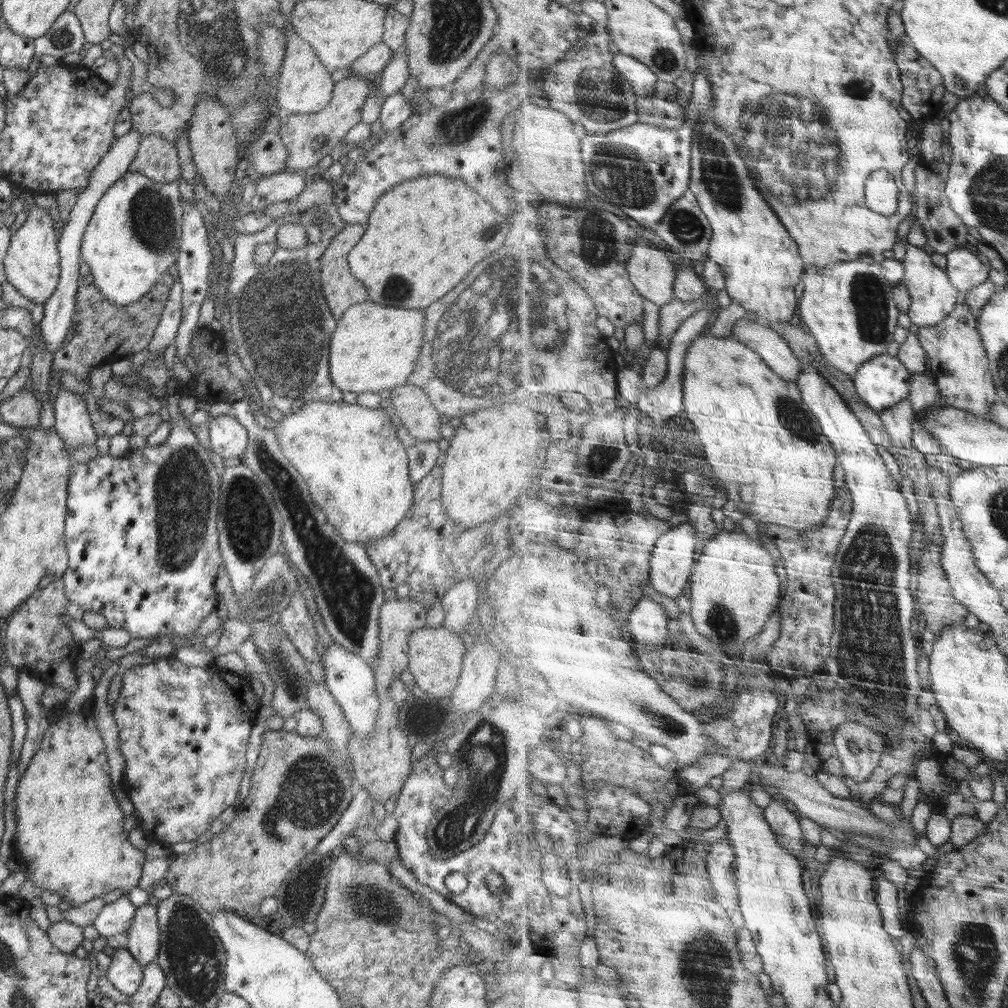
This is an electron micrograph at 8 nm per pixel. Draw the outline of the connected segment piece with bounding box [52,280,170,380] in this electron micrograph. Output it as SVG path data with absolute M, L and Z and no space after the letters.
M160 280L136 302L120 306L110 302L94 283L78 287L75 294L77 313L72 316L75 333L72 340L62 350L58 350L58 354L52 355L54 370L90 380L90 372L97 366L114 363L147 349L159 325L169 289Z

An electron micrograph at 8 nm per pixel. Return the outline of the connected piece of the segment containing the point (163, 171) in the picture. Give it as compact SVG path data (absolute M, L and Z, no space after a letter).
M156 134L141 138L138 151L130 163L130 172L164 183L180 180L182 170L174 144Z

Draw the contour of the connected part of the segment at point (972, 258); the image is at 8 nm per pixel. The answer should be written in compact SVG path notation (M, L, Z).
M960 247L947 254L949 265L948 272L954 286L958 287L965 297L969 290L984 284L991 277L991 267L978 258L973 247Z

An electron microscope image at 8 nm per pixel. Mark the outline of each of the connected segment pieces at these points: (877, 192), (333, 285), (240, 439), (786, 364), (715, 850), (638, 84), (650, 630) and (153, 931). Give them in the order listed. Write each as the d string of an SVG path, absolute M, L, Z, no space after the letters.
M888 169L876 170L866 183L867 203L870 210L876 210L879 214L897 214L897 193L897 182Z
M348 224L330 241L326 247L324 254L321 256L321 287L327 305L330 306L330 312L334 314L334 318L342 318L342 314L346 312L348 306L358 304L368 300L368 292L364 288L363 282L358 282L348 268L347 256L348 252L354 248L354 245L362 238L367 225Z
M227 413L213 415L209 425L209 437L211 449L223 459L241 458L247 449L246 427Z
M739 320L733 333L765 358L782 378L799 384L803 363L789 342L774 328L752 320Z
M729 838L711 844L708 852L709 873L715 884L716 892L720 895L719 901L734 915L740 915L741 897L737 894L738 878L734 870L737 862L735 849L732 848Z
M624 52L616 55L614 64L618 67L618 72L621 72L630 80L630 84L634 86L634 92L638 98L656 94L659 78L650 66Z
M644 596L632 613L627 637L635 647L641 644L664 648L670 644L668 624L670 616L666 614L666 608L660 602Z
M153 902L137 907L126 936L127 949L142 968L155 960L160 950L160 929Z

